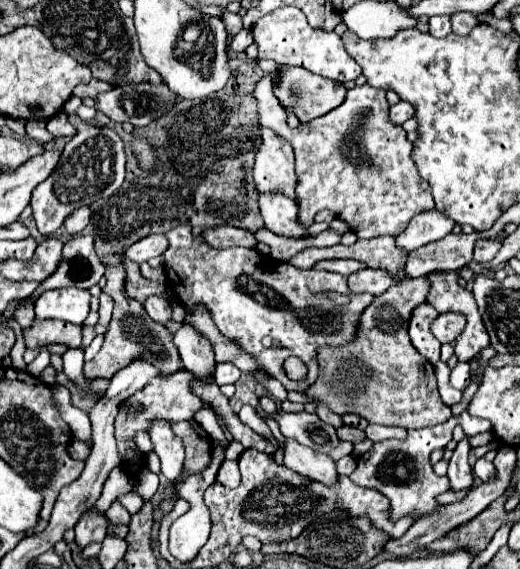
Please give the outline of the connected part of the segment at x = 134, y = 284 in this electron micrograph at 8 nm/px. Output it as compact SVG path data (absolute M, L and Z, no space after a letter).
M121 250L119 256L121 256L121 262L123 262L123 266L125 266L125 292L127 292L131 298L135 298L137 302L145 302L145 298L151 296L151 294L167 294L165 282L145 280L145 278L141 276L139 264L135 264L133 260L127 260L125 250Z

